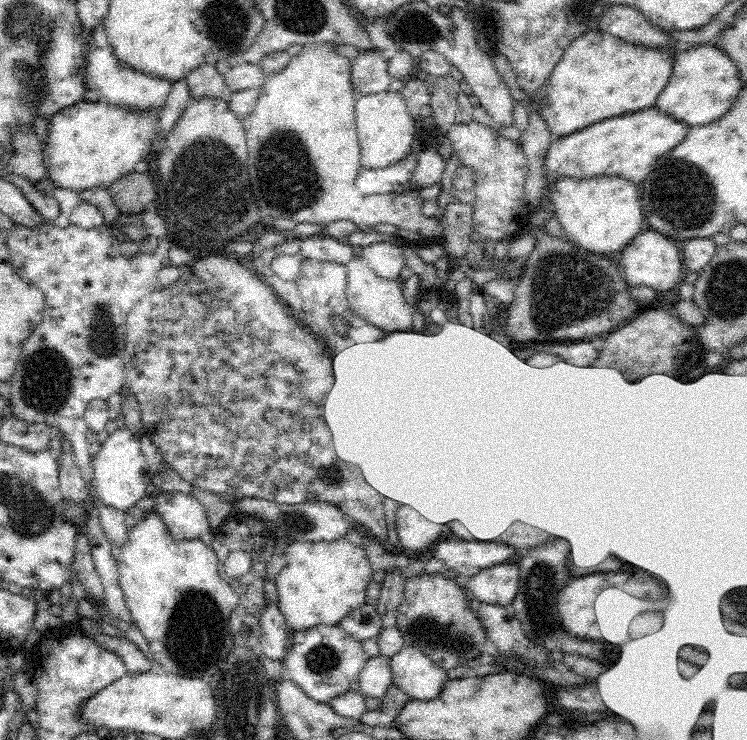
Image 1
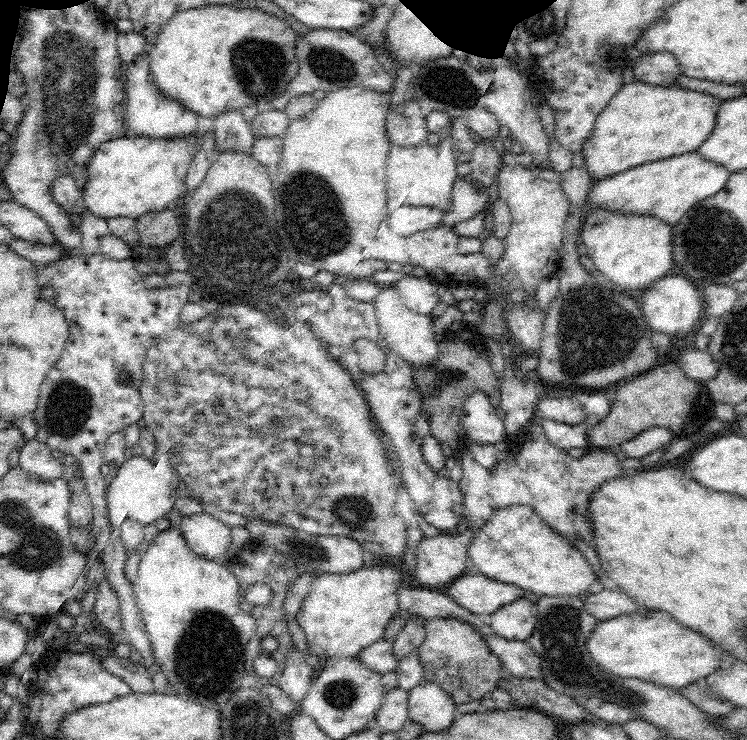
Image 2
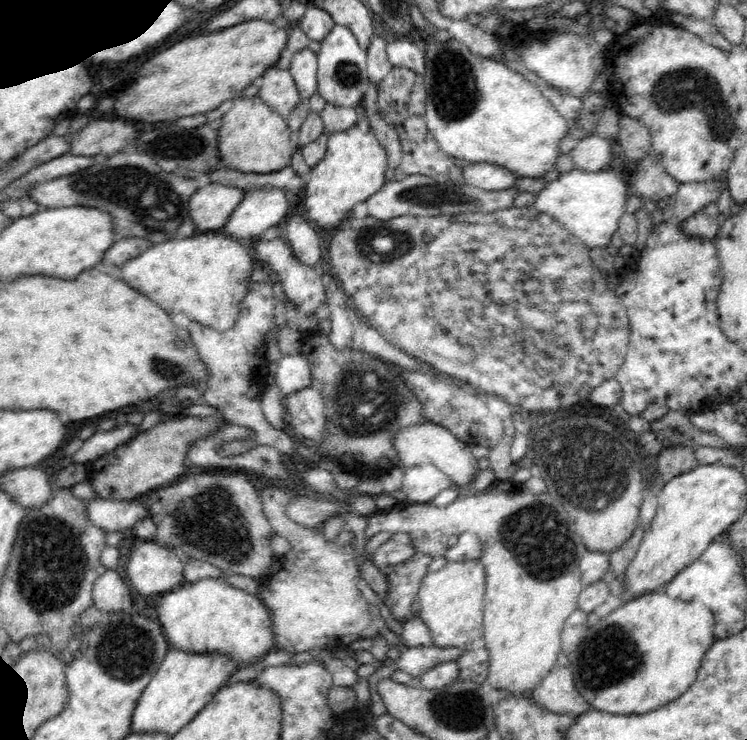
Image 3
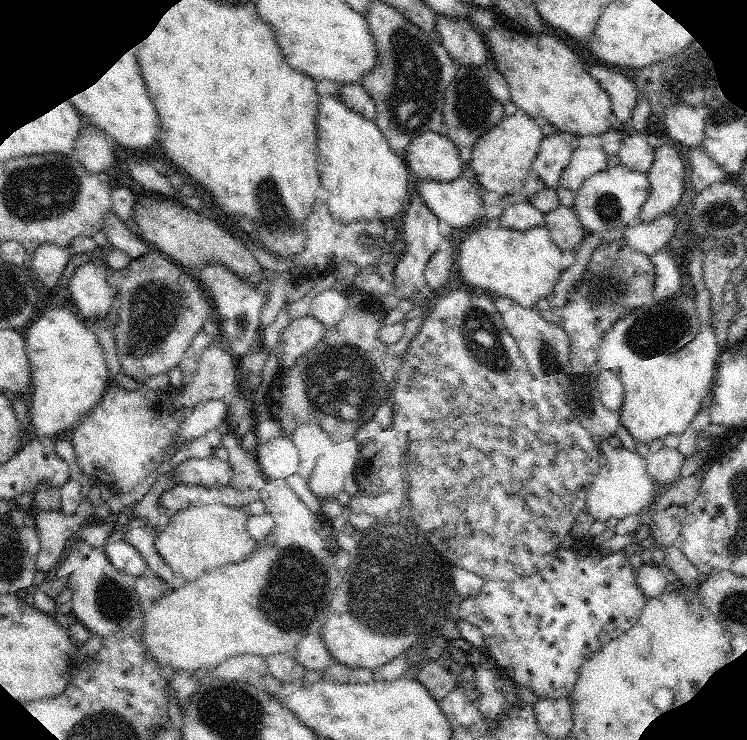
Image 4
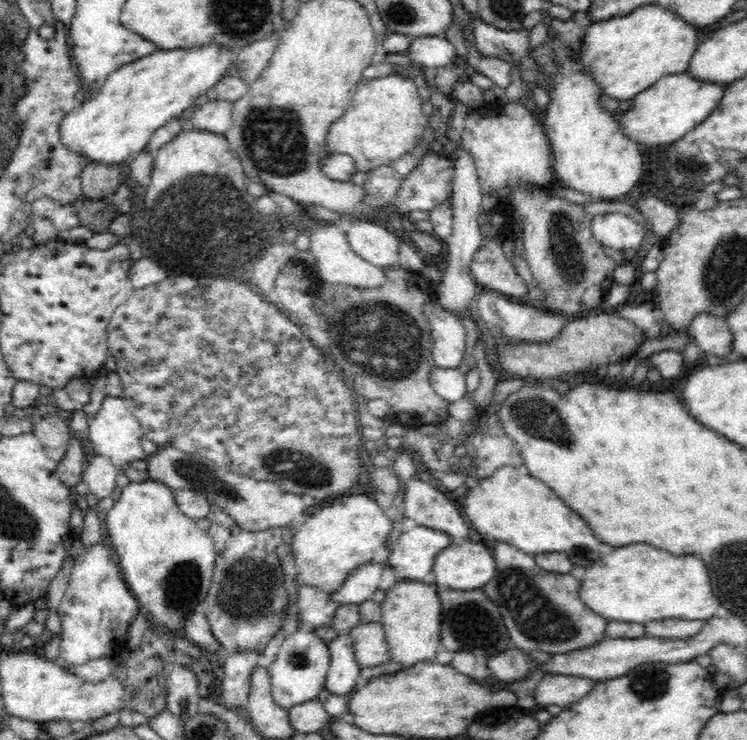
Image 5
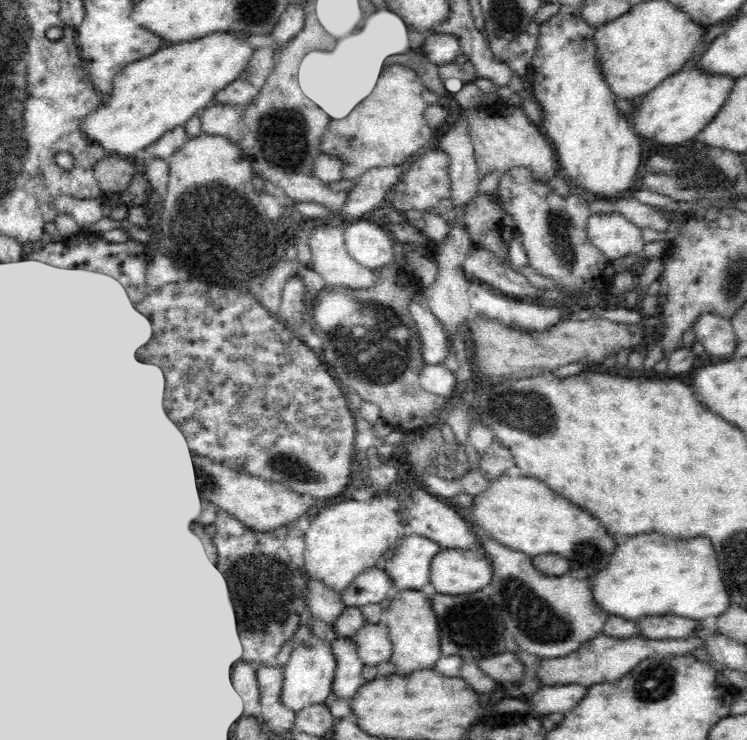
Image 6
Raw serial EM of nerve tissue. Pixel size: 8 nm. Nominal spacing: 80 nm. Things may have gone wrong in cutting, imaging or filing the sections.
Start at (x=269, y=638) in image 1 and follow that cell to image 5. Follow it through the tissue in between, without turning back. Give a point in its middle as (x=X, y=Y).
(x=236, y=675)

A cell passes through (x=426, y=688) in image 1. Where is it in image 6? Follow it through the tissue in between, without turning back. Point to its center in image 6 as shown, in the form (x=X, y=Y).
(x=373, y=644)

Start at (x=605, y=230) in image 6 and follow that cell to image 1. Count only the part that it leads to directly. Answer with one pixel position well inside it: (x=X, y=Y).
(x=652, y=260)

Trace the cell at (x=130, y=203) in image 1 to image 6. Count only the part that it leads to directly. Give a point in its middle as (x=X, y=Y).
(x=114, y=173)

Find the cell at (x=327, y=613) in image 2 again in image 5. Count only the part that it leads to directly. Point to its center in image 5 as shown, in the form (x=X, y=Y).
(x=335, y=540)

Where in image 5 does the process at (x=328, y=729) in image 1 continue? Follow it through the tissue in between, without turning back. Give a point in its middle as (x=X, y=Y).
(x=266, y=718)

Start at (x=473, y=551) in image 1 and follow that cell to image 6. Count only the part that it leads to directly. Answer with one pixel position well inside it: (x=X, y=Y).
(x=409, y=570)

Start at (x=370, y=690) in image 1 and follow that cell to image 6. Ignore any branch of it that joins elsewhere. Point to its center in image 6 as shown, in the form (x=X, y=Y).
(x=347, y=681)

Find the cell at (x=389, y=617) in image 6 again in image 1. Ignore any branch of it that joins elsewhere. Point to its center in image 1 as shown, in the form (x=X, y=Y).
(x=435, y=617)

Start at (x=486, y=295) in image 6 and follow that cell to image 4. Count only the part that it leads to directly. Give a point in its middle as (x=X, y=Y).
(x=238, y=304)

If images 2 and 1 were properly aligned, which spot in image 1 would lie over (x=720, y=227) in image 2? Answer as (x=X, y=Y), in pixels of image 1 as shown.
(x=690, y=177)

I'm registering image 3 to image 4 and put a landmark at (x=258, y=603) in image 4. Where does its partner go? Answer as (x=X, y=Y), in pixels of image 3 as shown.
(x=532, y=585)

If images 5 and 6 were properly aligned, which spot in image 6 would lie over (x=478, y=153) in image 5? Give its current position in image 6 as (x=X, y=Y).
(x=477, y=153)

